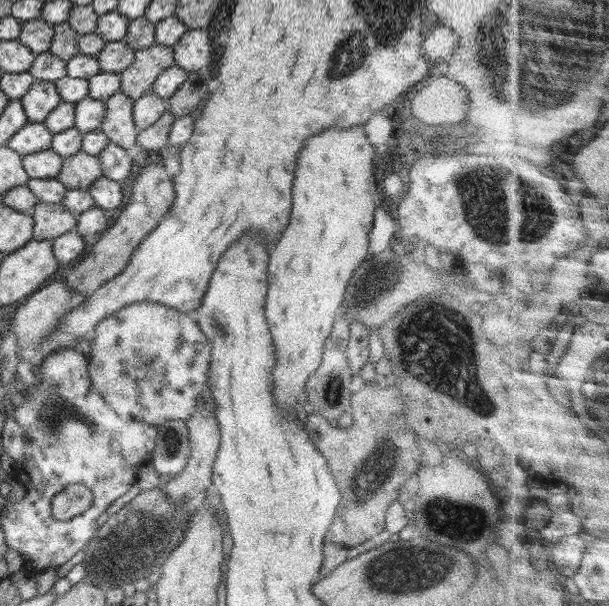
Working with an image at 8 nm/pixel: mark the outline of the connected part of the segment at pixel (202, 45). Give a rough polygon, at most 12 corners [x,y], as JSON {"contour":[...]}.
{"contour":[[186,28],[172,46],[174,61],[187,70],[211,62],[211,40]]}

